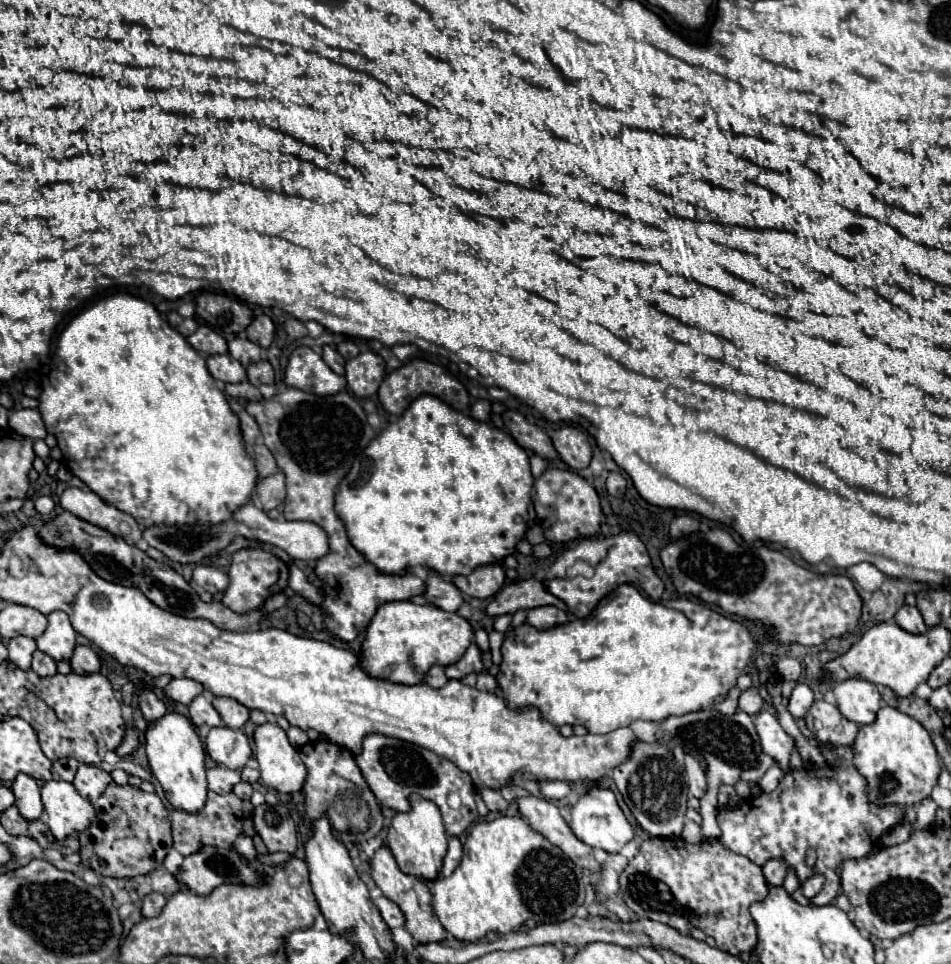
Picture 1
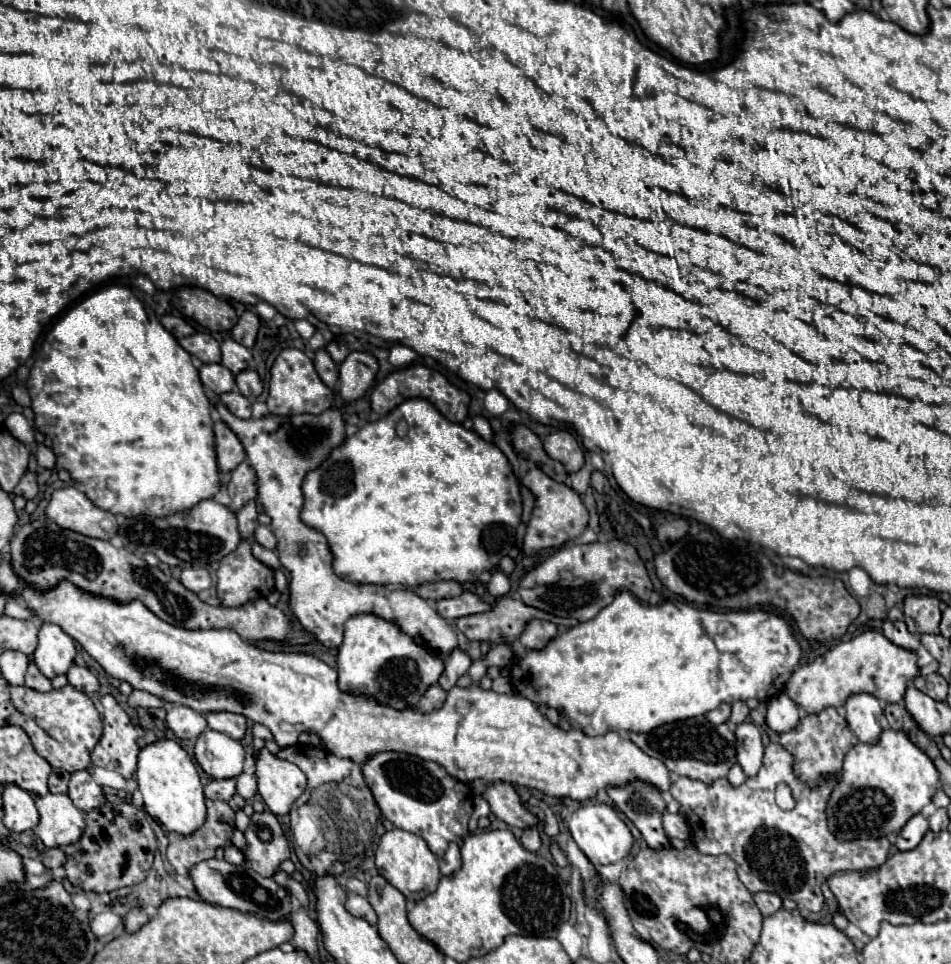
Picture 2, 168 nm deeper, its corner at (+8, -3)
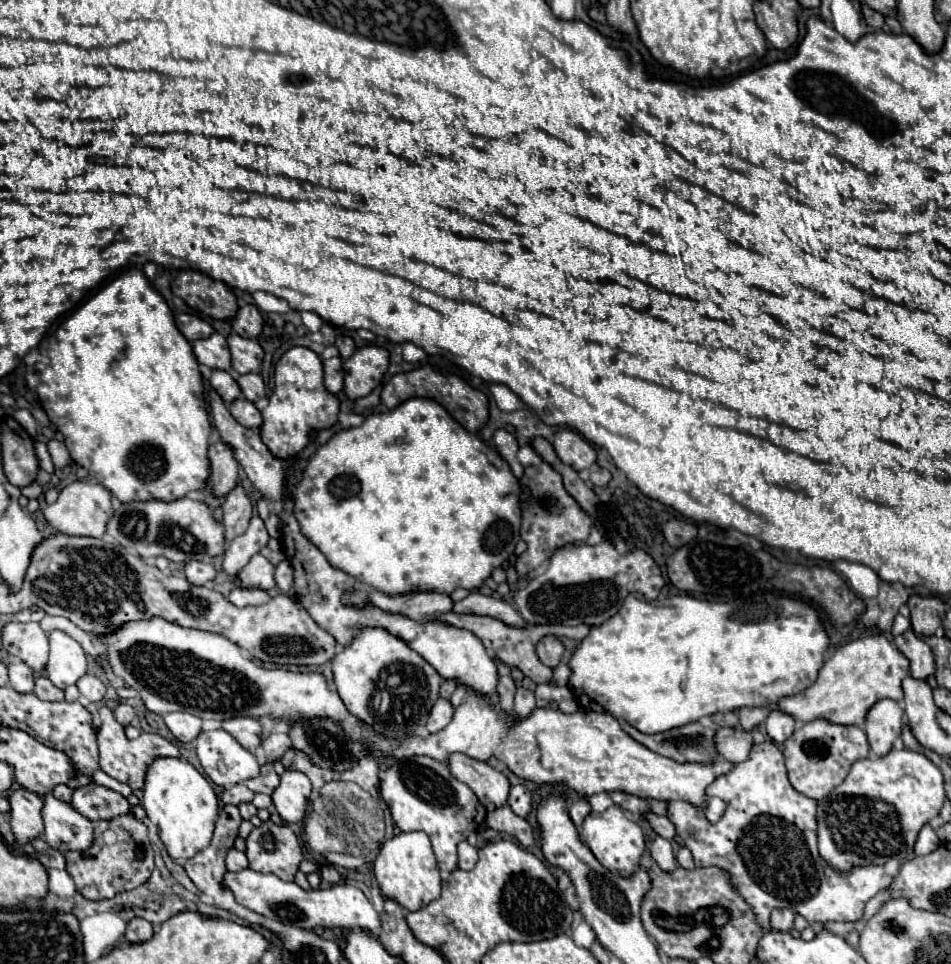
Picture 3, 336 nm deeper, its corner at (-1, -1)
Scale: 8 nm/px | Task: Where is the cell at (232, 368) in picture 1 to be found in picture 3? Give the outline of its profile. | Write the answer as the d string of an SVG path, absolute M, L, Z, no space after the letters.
M213 370L211 374L211 386L217 390L217 394L229 404L237 398L241 398L241 388L237 386L235 378L229 374L229 372L223 372L223 370Z

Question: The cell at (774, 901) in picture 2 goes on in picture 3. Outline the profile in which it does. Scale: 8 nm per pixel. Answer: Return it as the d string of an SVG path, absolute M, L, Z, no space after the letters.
M789 908L773 910L773 912L771 912L771 928L773 928L773 930L789 932L789 930L793 928L793 920L795 920L795 914L793 914Z

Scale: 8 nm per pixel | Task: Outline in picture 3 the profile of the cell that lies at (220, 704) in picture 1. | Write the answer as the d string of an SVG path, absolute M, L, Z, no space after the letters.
M239 716L239 718L223 720L221 724L223 724L223 730L229 732L245 750L255 752L259 748L259 744L261 744L261 724L259 724L259 720Z

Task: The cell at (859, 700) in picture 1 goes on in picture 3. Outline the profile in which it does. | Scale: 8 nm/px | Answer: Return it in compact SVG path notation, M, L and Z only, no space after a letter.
M879 700L867 714L865 734L875 756L885 756L903 730L903 710L895 700Z

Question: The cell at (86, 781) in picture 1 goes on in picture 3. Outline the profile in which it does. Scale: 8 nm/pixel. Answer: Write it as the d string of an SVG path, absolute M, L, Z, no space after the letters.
M93 782L73 792L71 804L77 812L81 812L91 822L113 820L113 816L123 816L131 812L127 798Z

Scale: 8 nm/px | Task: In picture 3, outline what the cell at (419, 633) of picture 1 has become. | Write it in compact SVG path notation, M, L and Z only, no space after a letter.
M363 628L357 638L345 646L341 654L331 660L333 668L333 682L339 698L343 700L345 708L357 716L363 724L373 728L379 736L403 740L405 736L413 736L417 728L427 724L427 716L431 706L439 698L441 678L433 666L429 666L417 652L413 652L405 642L395 638L393 634L385 632L383 628Z

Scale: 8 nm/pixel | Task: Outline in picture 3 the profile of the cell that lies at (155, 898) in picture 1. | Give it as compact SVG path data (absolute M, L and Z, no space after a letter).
M133 918L129 924L127 924L127 930L125 930L125 940L129 944L141 944L145 940L149 940L153 936L153 928L147 920L143 918Z

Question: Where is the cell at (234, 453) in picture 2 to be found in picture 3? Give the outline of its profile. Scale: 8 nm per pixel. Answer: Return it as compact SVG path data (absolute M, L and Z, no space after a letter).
M217 442L209 448L209 464L211 464L211 476L209 476L209 482L211 482L211 492L213 496L227 496L229 490L233 490L237 486L237 470L239 470L239 464L233 456L233 450L223 444L223 442Z

